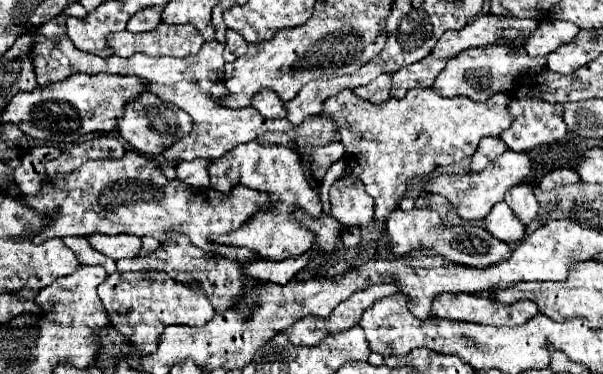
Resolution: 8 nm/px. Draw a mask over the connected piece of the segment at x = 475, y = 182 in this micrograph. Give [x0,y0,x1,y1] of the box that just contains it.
[423,150,531,220]

